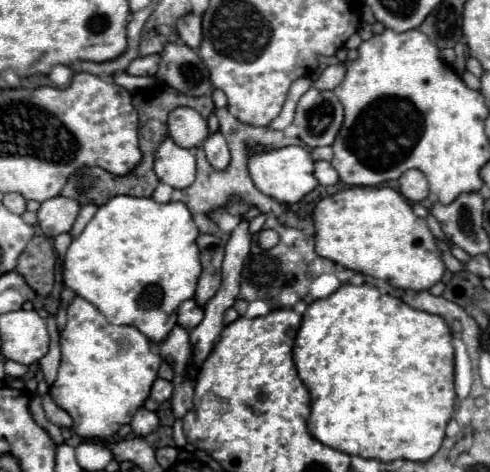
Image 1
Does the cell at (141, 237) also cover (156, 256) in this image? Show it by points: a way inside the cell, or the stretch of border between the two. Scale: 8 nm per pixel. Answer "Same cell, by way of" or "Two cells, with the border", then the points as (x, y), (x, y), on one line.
Same cell, by way of (155, 243)

